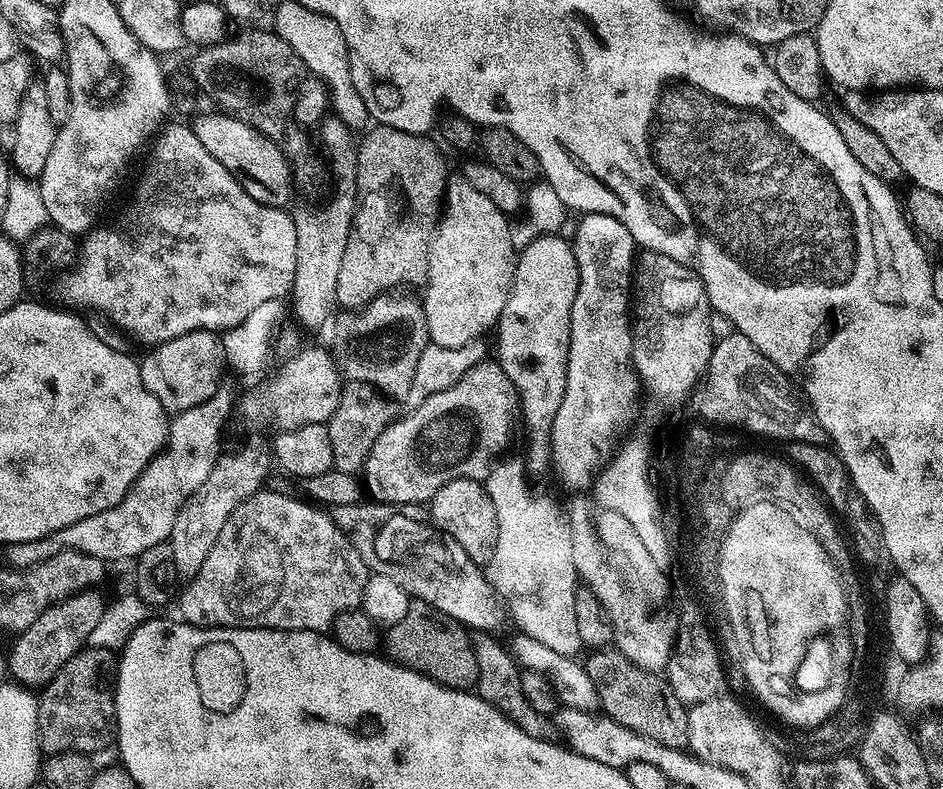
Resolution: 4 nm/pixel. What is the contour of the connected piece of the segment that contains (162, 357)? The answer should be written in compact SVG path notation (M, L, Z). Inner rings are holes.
M187 332L145 352L148 353L144 360L139 361L142 386L146 386L146 390L158 398L165 413L185 412L190 410L190 406L206 402L206 398L214 395L222 383L220 374L226 370L226 363L221 337L215 332Z

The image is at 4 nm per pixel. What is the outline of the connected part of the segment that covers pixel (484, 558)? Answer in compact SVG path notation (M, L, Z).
M451 480L430 501L431 523L477 566L486 566L496 545L496 515L485 485L479 480Z

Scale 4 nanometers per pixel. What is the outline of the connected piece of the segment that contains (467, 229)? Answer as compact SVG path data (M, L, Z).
M463 178L449 179L442 196L442 215L439 217L432 242L428 245L428 279L423 285L424 305L422 311L428 327L428 338L438 346L466 346L466 342L479 340L484 331L495 329L506 298L512 289L512 279L516 273L517 249L512 242L512 232L508 228L509 217L500 212L485 194L474 190L470 182Z

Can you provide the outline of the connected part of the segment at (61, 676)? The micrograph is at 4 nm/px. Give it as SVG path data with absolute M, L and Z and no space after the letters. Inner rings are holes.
M88 646L75 652L57 670L54 678L43 685L37 702L37 741L45 757L62 755L64 752L91 754L110 744L114 736L114 692L110 687L110 677L113 672L113 653L107 648Z

